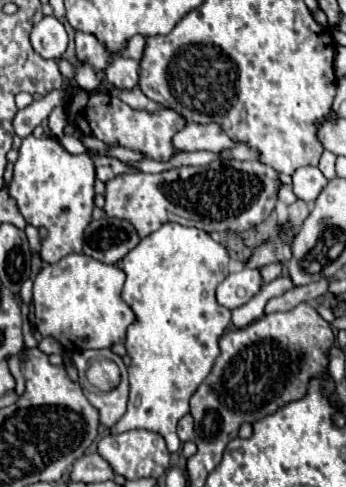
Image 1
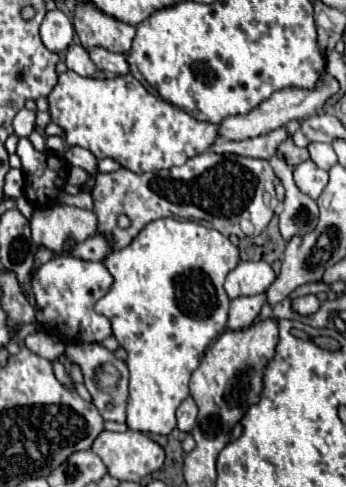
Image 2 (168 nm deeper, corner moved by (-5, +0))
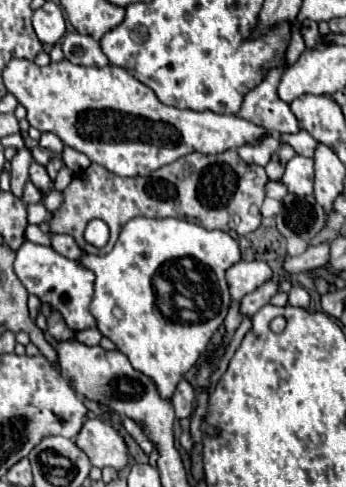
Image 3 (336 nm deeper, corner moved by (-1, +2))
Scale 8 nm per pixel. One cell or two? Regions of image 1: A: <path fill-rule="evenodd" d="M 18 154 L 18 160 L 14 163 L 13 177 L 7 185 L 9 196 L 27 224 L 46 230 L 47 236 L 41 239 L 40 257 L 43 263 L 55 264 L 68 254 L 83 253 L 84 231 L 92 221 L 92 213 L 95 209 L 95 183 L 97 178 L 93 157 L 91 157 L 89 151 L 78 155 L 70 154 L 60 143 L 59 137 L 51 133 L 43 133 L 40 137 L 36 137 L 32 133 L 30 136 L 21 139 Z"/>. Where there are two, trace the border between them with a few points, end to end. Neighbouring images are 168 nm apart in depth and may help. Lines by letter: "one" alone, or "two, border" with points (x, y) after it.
A: one

